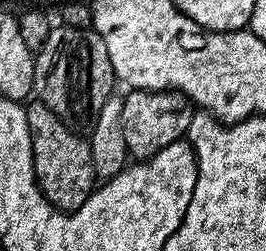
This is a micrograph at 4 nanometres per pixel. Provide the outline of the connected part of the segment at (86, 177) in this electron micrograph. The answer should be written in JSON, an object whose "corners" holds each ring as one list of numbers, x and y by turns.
{"corners":[[30,101,25,104,25,109,28,129,32,137,34,172,38,178,39,189,44,193,47,201,54,207,60,208,61,211,71,212,78,210,78,208,86,204,88,197,94,192,96,186,96,176,94,174,94,166,92,165,89,138,83,137,68,125,64,125,64,121,60,121,56,117,56,113,52,113,52,109,48,109,48,105,44,105,39,101]]}

